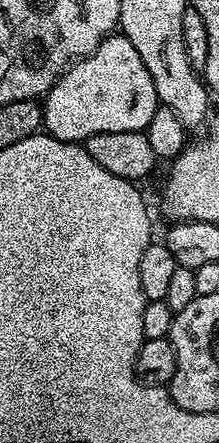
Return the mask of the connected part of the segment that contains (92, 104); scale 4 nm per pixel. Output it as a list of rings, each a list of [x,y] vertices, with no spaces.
[[[122,33],[104,38],[88,58],[67,67],[42,99],[46,133],[62,142],[82,143],[91,134],[110,130],[134,130],[140,120],[153,116],[157,99],[149,68],[137,56],[137,48]]]

